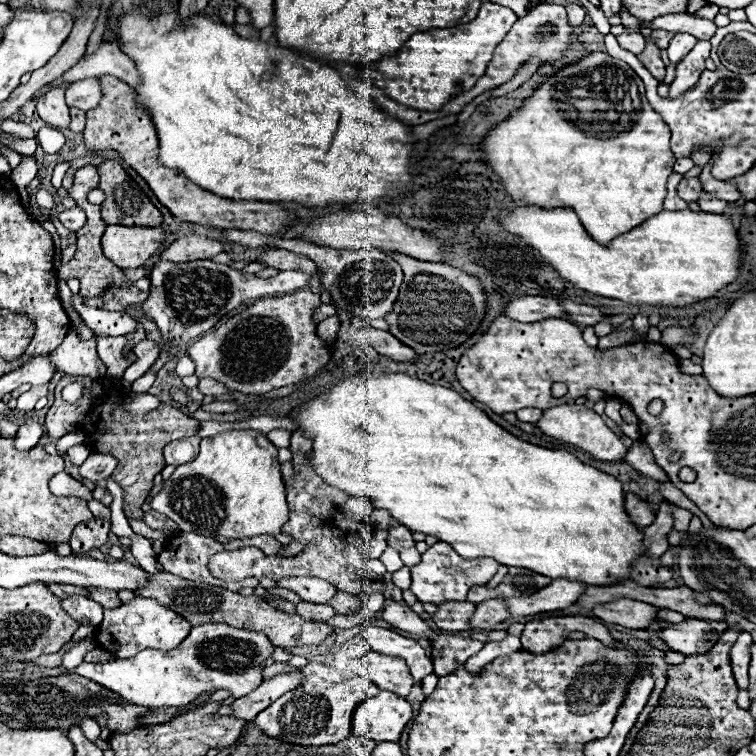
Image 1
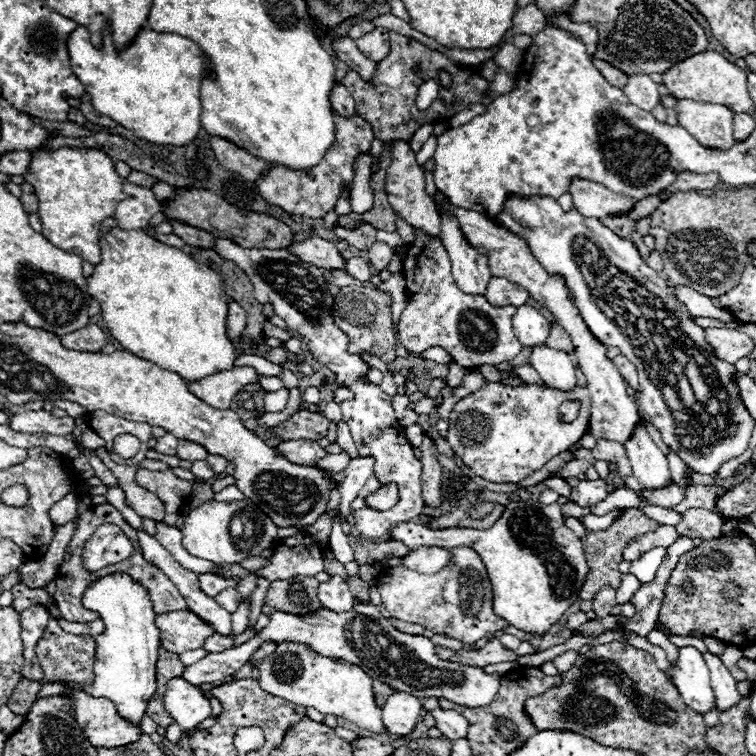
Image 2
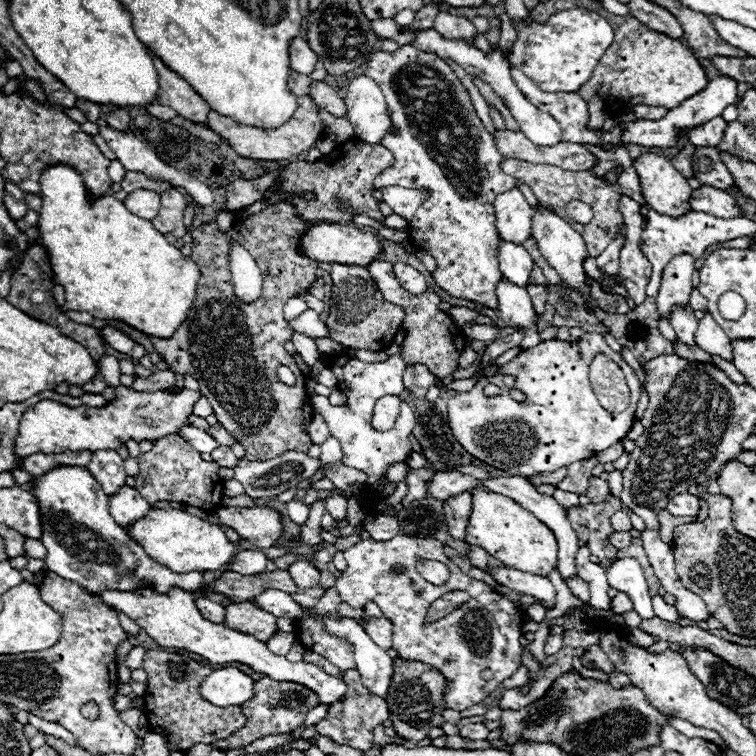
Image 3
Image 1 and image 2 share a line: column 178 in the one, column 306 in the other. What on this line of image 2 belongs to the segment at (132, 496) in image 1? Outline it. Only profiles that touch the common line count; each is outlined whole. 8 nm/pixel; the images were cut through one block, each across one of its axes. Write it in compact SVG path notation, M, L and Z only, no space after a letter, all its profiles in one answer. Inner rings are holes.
M298 410L298 414L276 426L274 434L278 434L282 440L320 440L328 434L328 420L318 412Z

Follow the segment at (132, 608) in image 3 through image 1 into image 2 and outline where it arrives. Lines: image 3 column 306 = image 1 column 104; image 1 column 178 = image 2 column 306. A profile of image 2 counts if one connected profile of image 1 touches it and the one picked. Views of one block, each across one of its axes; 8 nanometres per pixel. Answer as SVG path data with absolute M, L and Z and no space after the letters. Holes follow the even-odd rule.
M280 642L276 644L276 650L268 656L268 660L260 662L258 670L260 670L260 678L258 678L260 688L264 688L266 692L278 698L284 698L300 706L314 706L322 714L344 718L376 734L384 732L382 708L376 704L372 690L374 680L356 664L320 656L314 650L306 648L306 644Z

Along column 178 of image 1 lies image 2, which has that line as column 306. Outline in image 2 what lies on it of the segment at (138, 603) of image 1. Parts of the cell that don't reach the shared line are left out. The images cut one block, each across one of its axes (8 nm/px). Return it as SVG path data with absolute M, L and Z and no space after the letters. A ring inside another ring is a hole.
M354 604L352 612L332 612L328 608L320 608L306 616L296 614L284 614L274 612L270 614L268 626L262 630L262 634L254 636L250 642L230 648L218 654L208 654L202 660L198 660L192 666L186 666L182 672L182 678L188 680L188 684L208 684L216 680L224 680L226 676L232 676L236 670L240 670L250 656L260 648L262 642L300 642L308 648L316 650L322 656L336 656L340 660L346 660L350 664L358 664L372 676L374 680L382 680L384 684L392 686L400 692L412 692L416 698L446 698L456 704L478 708L486 706L496 698L496 690L500 686L498 674L484 674L480 668L444 662L434 654L434 644L430 638L404 634L392 626L388 618L384 618L374 604Z

